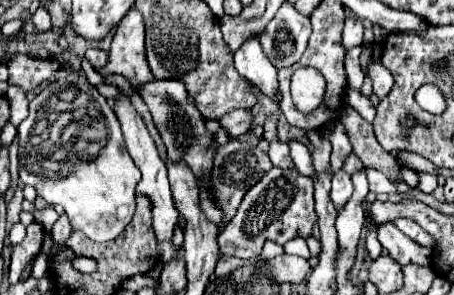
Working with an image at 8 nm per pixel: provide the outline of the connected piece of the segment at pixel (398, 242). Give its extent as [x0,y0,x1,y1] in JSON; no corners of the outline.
[379,222,431,266]

